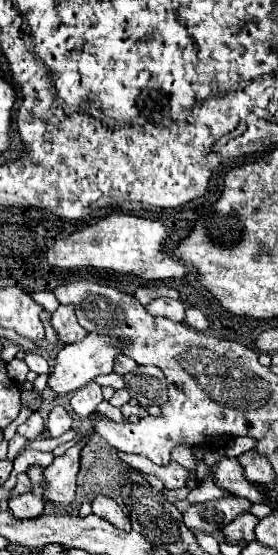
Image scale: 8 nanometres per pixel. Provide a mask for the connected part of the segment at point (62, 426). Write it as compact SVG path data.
M55 406L51 410L49 420L47 420L47 428L49 428L49 432L51 432L53 438L69 432L71 430L71 424L73 424L73 420L71 420L71 416L67 414L67 410L63 406Z

